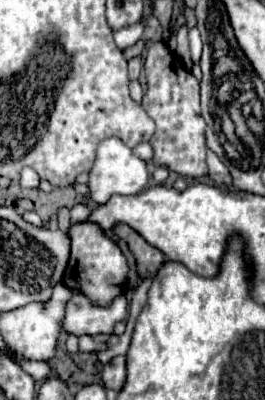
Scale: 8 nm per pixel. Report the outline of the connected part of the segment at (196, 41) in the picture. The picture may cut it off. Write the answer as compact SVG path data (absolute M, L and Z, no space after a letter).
M196 26L190 30L190 50L192 50L192 60L198 62L202 54L202 42L200 42L200 32Z

